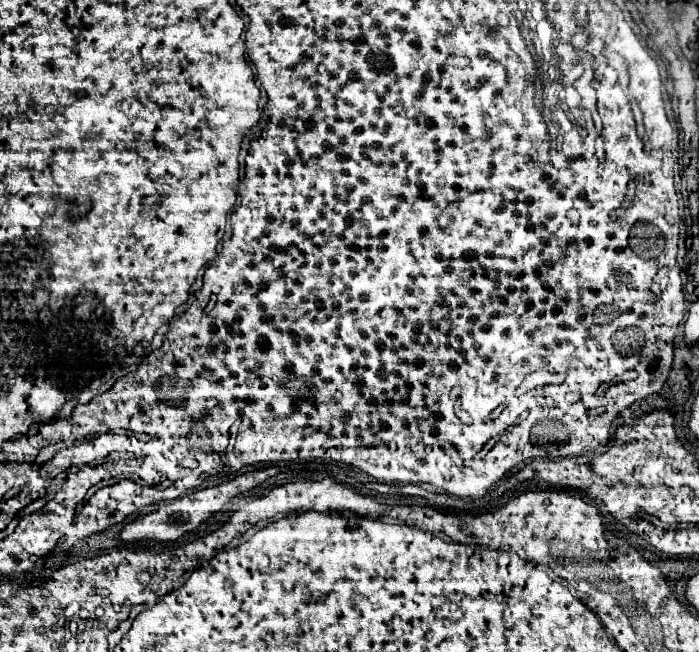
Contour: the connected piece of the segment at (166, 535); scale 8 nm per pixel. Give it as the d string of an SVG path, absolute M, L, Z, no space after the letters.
M260 473L242 475L242 477L234 479L234 481L224 483L224 485L210 487L210 489L202 489L202 491L196 491L196 493L192 493L192 495L184 495L184 497L180 497L180 499L174 499L172 503L164 503L164 505L160 505L158 511L148 513L148 515L140 517L138 521L126 525L126 527L120 531L120 537L122 537L124 541L140 541L140 539L174 541L174 539L180 539L182 535L194 531L198 525L202 525L204 521L208 521L208 517L212 517L214 513L224 511L224 505L226 505L232 497L236 497L236 495L240 495L240 493L244 493L244 491L256 487L262 479L264 479L264 477L262 477Z

